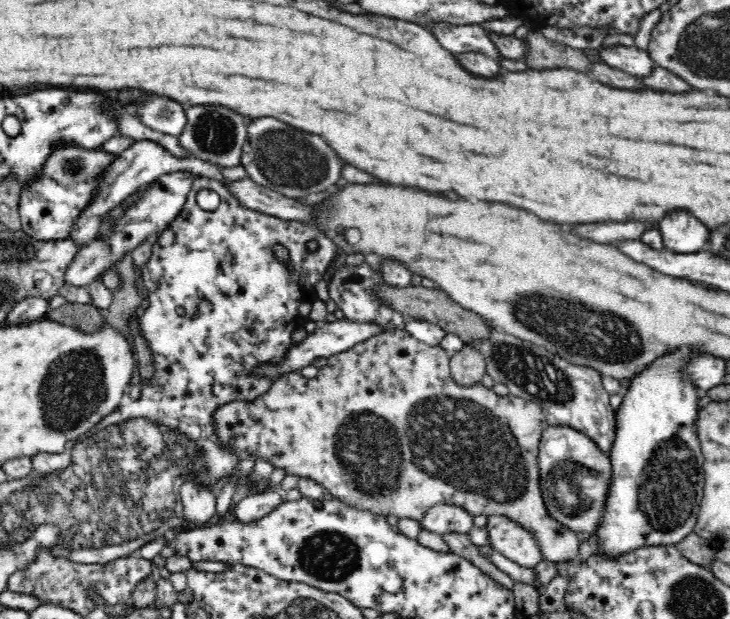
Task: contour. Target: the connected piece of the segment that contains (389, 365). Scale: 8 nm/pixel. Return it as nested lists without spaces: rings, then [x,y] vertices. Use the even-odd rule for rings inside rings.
[[[404,329],[396,332],[377,333],[375,336],[368,337],[366,340],[329,357],[327,364],[322,366],[313,378],[306,378],[302,373],[298,374],[296,371],[274,379],[267,386],[266,392],[260,393],[252,400],[230,400],[226,404],[219,405],[211,417],[211,428],[214,428],[214,434],[216,434],[220,446],[234,452],[237,460],[241,460],[244,456],[254,458],[255,464],[258,462],[268,463],[271,468],[282,470],[286,476],[314,480],[324,489],[325,494],[332,495],[340,502],[359,511],[370,511],[383,517],[397,516],[398,518],[412,518],[412,520],[421,521],[430,508],[442,503],[460,507],[472,518],[482,516],[482,514],[488,518],[504,516],[530,534],[539,554],[542,555],[542,560],[550,560],[550,562],[559,564],[577,560],[580,543],[578,543],[576,531],[562,524],[549,512],[544,492],[542,492],[539,448],[542,435],[550,425],[542,413],[542,409],[534,402],[510,394],[505,397],[500,396],[482,384],[470,388],[460,386],[451,375],[449,355],[439,344],[429,345],[420,342]]]

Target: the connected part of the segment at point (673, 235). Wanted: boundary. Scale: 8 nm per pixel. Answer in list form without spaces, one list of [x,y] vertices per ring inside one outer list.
[[[672,210],[660,222],[660,233],[667,250],[698,253],[706,245],[706,226],[688,210]]]

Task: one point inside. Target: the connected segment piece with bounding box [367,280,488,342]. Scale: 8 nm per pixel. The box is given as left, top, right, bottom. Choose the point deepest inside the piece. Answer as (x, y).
(431, 305)

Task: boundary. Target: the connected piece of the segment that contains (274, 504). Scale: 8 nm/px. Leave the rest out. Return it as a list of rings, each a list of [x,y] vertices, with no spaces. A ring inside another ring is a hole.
[[[267,489],[264,492],[252,492],[244,495],[236,504],[234,515],[240,520],[258,520],[274,512],[284,501],[285,493],[278,489]]]

